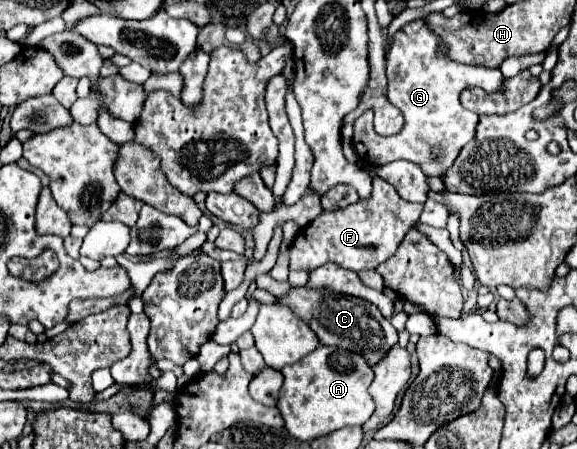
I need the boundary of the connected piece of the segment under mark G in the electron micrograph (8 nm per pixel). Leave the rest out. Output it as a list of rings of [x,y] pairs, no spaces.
[[[426,19],[410,21],[396,31],[392,49],[386,55],[386,75],[388,99],[402,111],[404,127],[396,135],[382,137],[376,135],[372,115],[368,115],[368,111],[356,119],[352,139],[354,151],[366,167],[380,167],[398,159],[408,159],[418,163],[424,169],[424,175],[442,177],[442,173],[454,163],[458,151],[474,137],[478,117],[462,107],[460,95],[468,87],[498,91],[504,77],[500,69],[456,63],[446,53],[444,43],[428,27]]]

